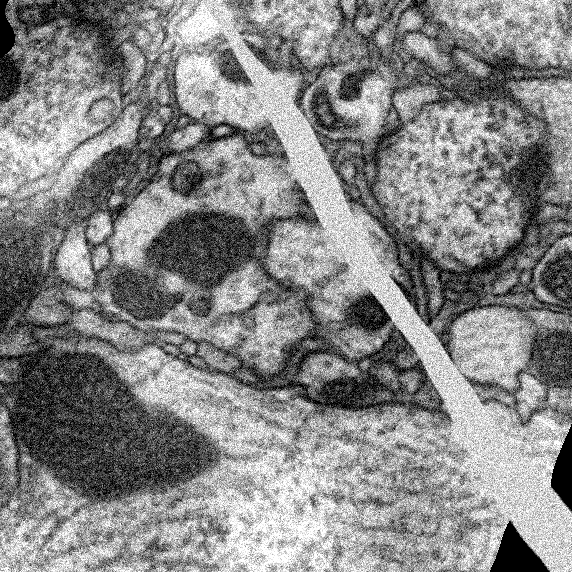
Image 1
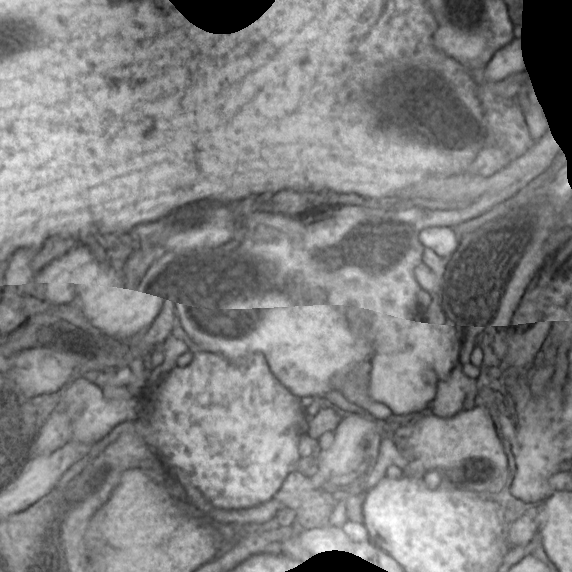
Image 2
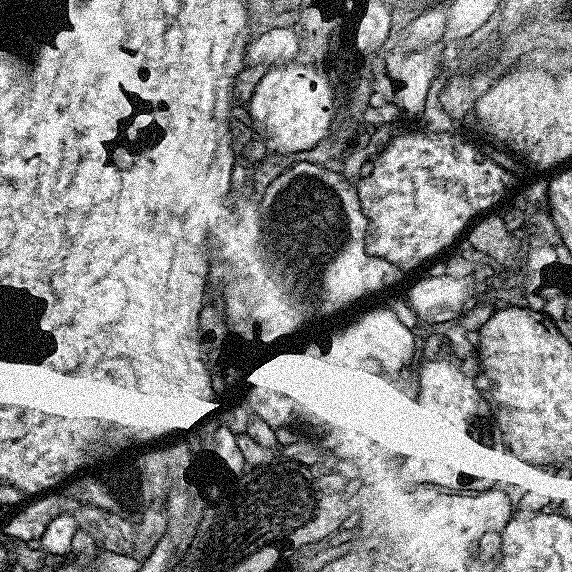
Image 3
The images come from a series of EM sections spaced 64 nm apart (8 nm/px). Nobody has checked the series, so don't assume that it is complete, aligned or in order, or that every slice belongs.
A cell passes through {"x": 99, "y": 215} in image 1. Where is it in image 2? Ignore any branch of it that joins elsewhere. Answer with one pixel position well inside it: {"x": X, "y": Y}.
{"x": 428, "y": 281}

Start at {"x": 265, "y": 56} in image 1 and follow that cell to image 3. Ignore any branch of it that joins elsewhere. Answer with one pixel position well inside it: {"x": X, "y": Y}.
{"x": 451, "y": 412}

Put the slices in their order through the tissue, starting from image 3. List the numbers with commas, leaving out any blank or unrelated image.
3, 2, 1

